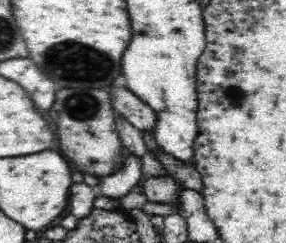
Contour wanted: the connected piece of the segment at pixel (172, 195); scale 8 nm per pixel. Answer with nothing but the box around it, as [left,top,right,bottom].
[141,173,186,214]

